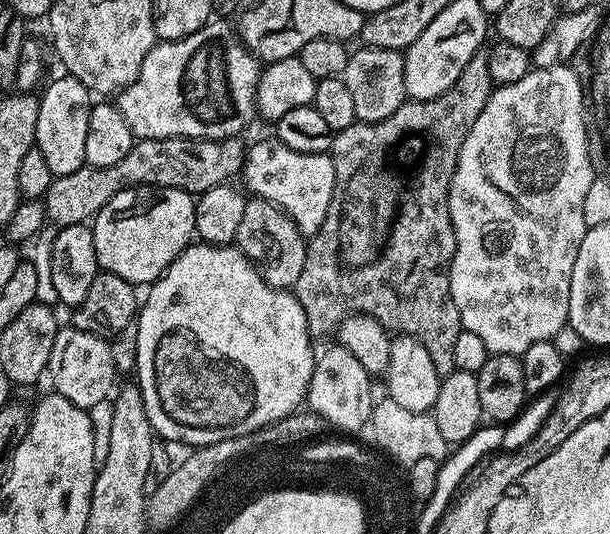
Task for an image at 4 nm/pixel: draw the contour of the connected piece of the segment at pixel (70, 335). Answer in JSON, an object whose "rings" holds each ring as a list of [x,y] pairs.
{"rings":[[[71,326],[61,327],[57,331],[54,350],[50,350],[47,375],[52,376],[55,395],[85,410],[109,399],[114,392],[112,383],[118,379],[109,341],[103,336],[95,336]]]}

